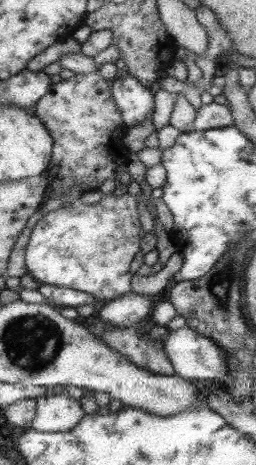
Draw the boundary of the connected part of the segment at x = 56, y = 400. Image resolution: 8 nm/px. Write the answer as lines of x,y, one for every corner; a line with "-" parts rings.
49,392
36,398
36,415
31,428
41,432
63,432
77,426
85,416
75,394

